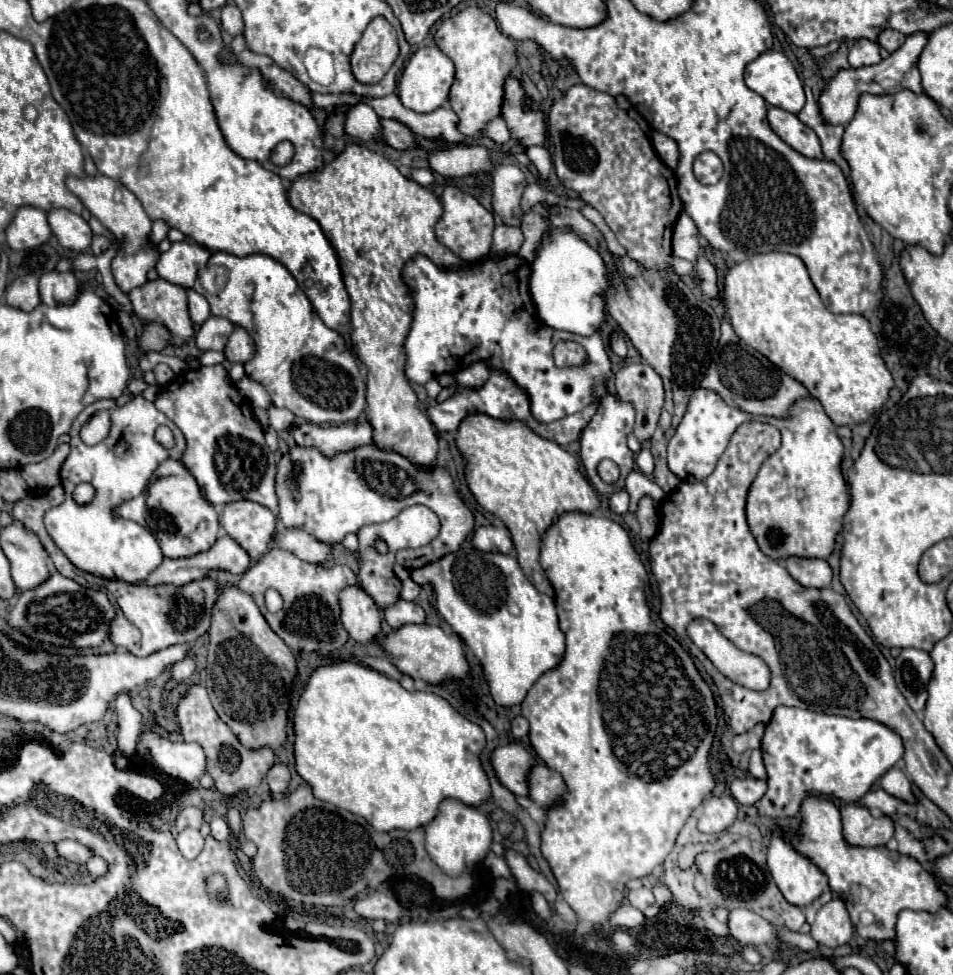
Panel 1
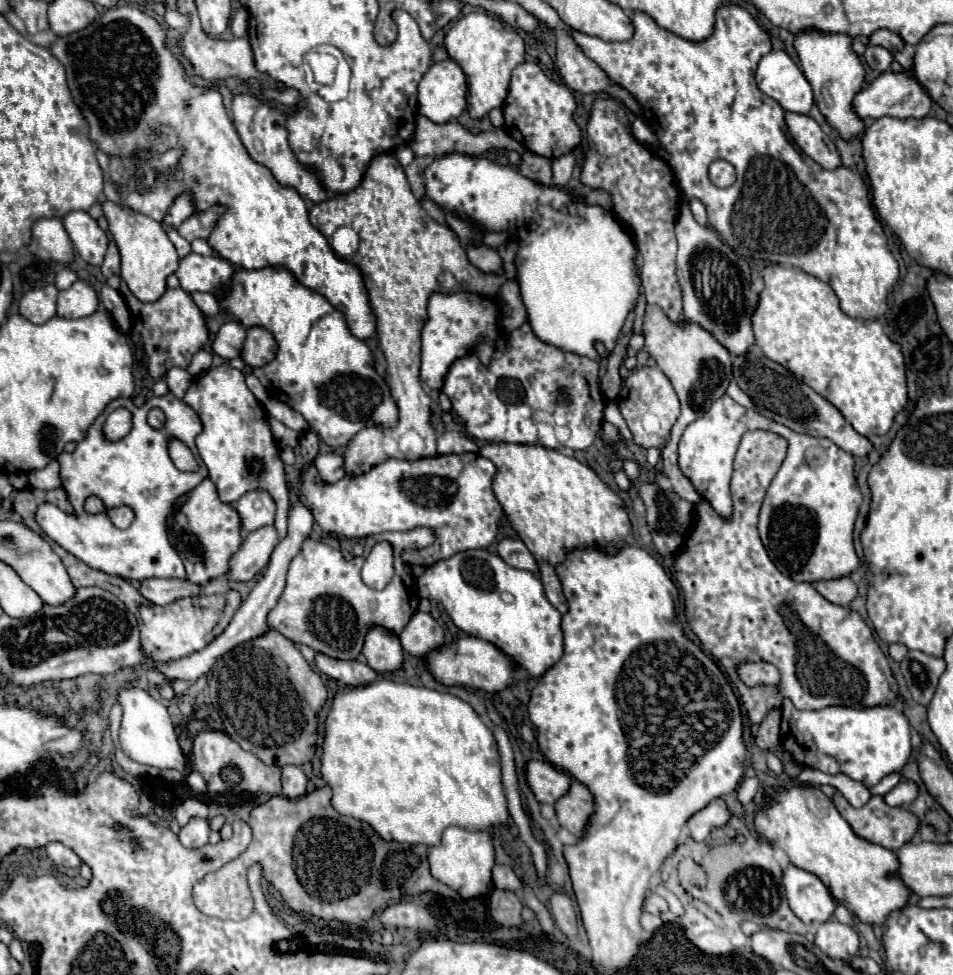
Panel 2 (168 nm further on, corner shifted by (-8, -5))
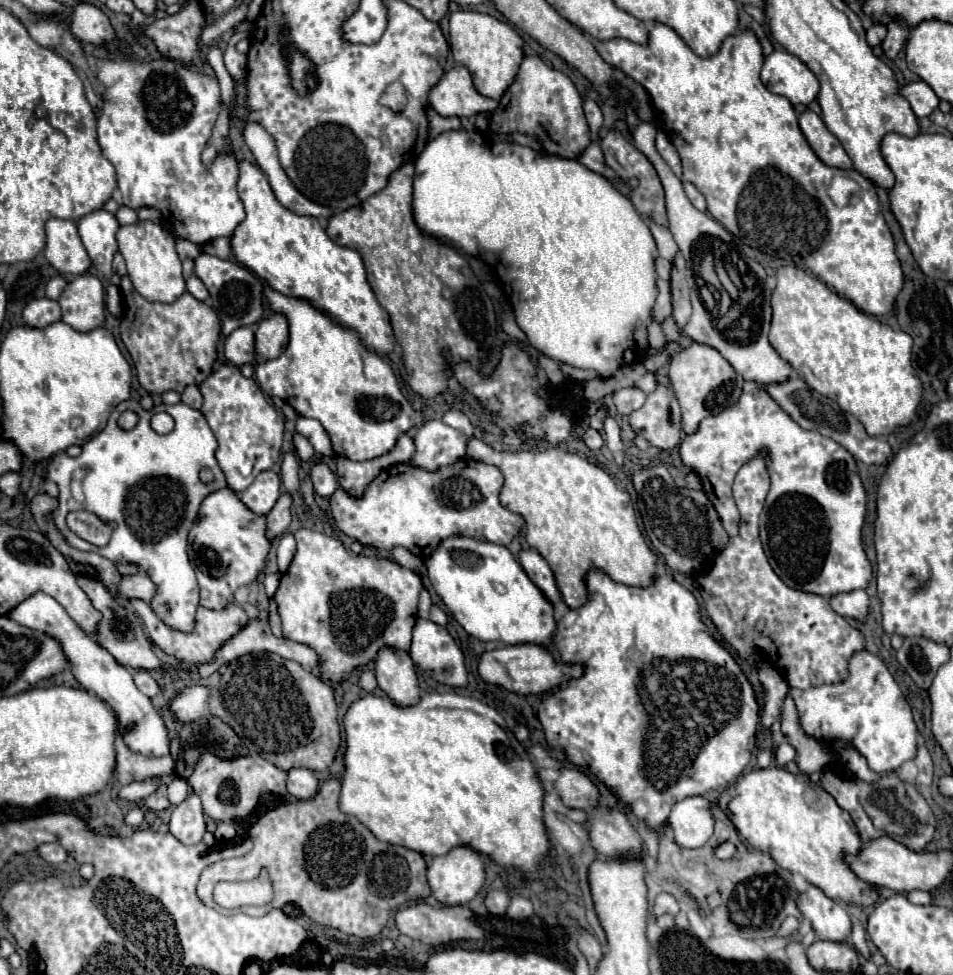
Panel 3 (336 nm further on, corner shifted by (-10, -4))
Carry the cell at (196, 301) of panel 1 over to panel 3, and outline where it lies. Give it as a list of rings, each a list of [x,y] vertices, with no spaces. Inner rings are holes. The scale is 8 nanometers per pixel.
[[[192,275],[192,277],[186,281],[186,289],[188,289],[198,301],[206,301],[206,299],[208,299],[208,289],[204,287],[204,283],[202,283],[196,275]]]

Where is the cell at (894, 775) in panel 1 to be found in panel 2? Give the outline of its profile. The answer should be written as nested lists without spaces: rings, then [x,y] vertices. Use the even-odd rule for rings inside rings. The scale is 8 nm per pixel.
[[[890,774],[890,776],[882,778],[878,784],[874,784],[874,786],[870,788],[870,792],[884,796],[884,794],[888,794],[888,790],[892,790],[898,782],[900,782],[900,774]]]

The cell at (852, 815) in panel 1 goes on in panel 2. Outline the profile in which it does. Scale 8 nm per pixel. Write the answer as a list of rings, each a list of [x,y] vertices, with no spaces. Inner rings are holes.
[[[834,792],[834,798],[832,800],[834,800],[838,812],[848,820],[848,824],[852,826],[852,830],[858,836],[862,836],[864,840],[868,840],[872,844],[880,844],[880,846],[884,846],[888,850],[900,848],[902,844],[910,842],[916,836],[918,828],[920,828],[920,822],[916,818],[916,814],[912,814],[906,808],[892,808],[892,806],[888,806],[882,796],[872,796],[862,808],[852,808],[848,804],[848,800],[840,792]],[[884,816],[888,816],[888,818],[884,818]]]

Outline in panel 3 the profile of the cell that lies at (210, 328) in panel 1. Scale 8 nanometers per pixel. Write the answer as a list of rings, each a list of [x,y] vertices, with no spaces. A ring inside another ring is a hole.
[[[238,327],[226,337],[224,355],[234,365],[256,363],[254,359],[254,333],[250,327]]]

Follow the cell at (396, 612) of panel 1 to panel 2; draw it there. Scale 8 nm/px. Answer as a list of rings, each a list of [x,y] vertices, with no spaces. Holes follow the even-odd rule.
[[[416,612],[410,624],[400,634],[400,642],[406,652],[416,658],[428,658],[428,654],[444,644],[444,630],[438,622],[424,612]]]

